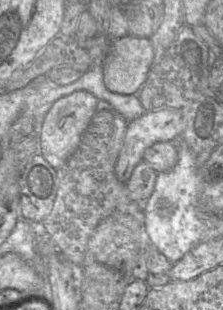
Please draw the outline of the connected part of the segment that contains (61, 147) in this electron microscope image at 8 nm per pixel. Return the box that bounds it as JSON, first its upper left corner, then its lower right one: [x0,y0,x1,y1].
[39,90,98,168]

